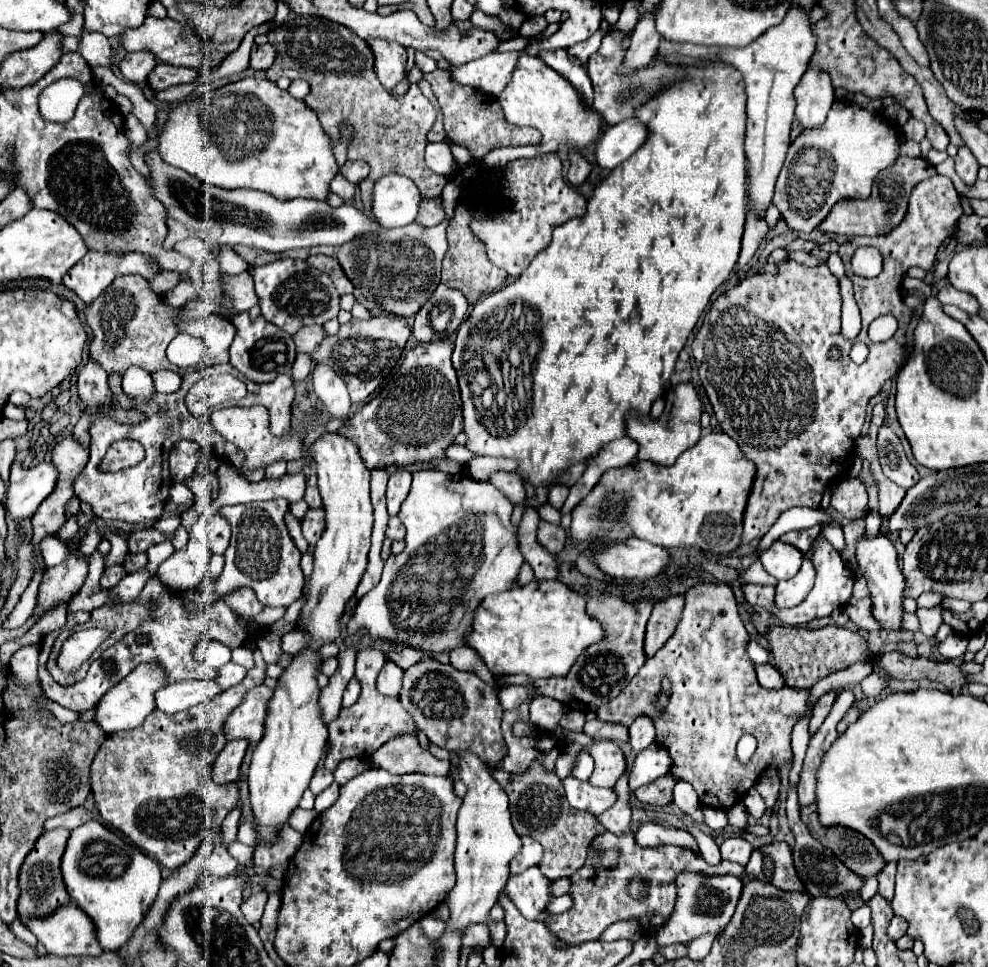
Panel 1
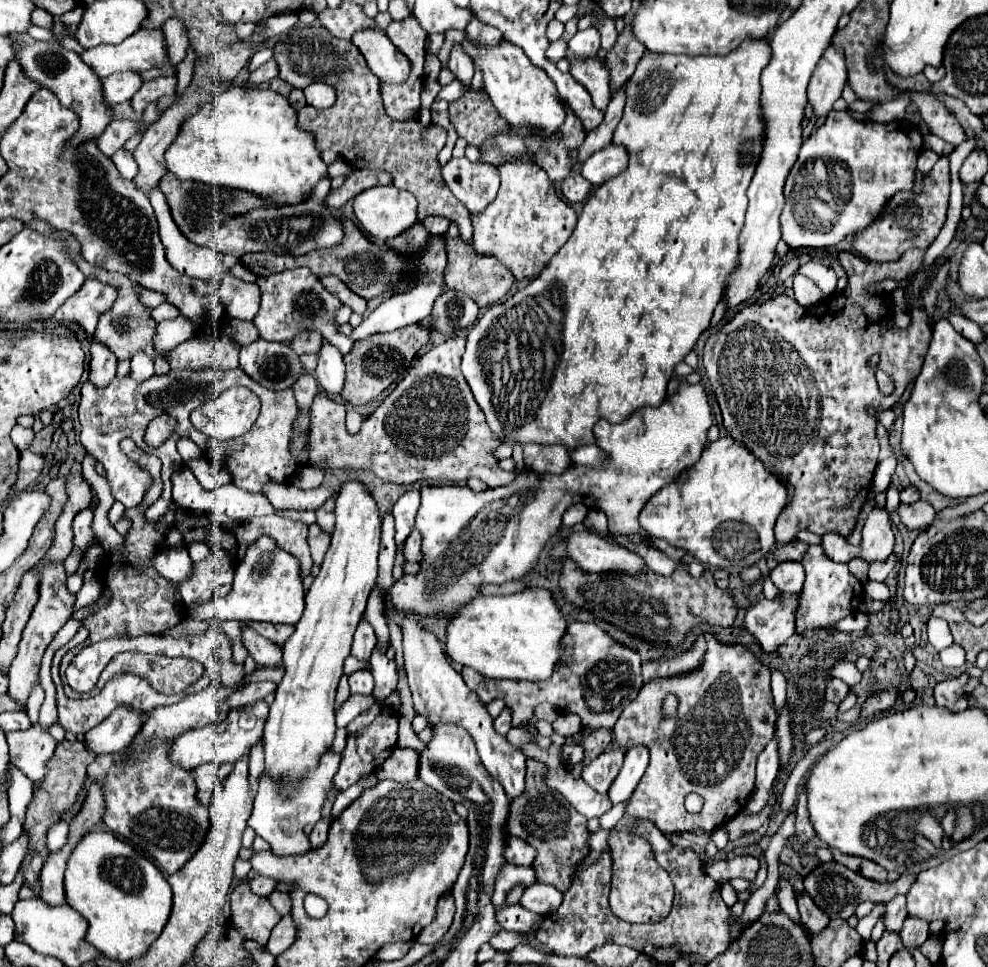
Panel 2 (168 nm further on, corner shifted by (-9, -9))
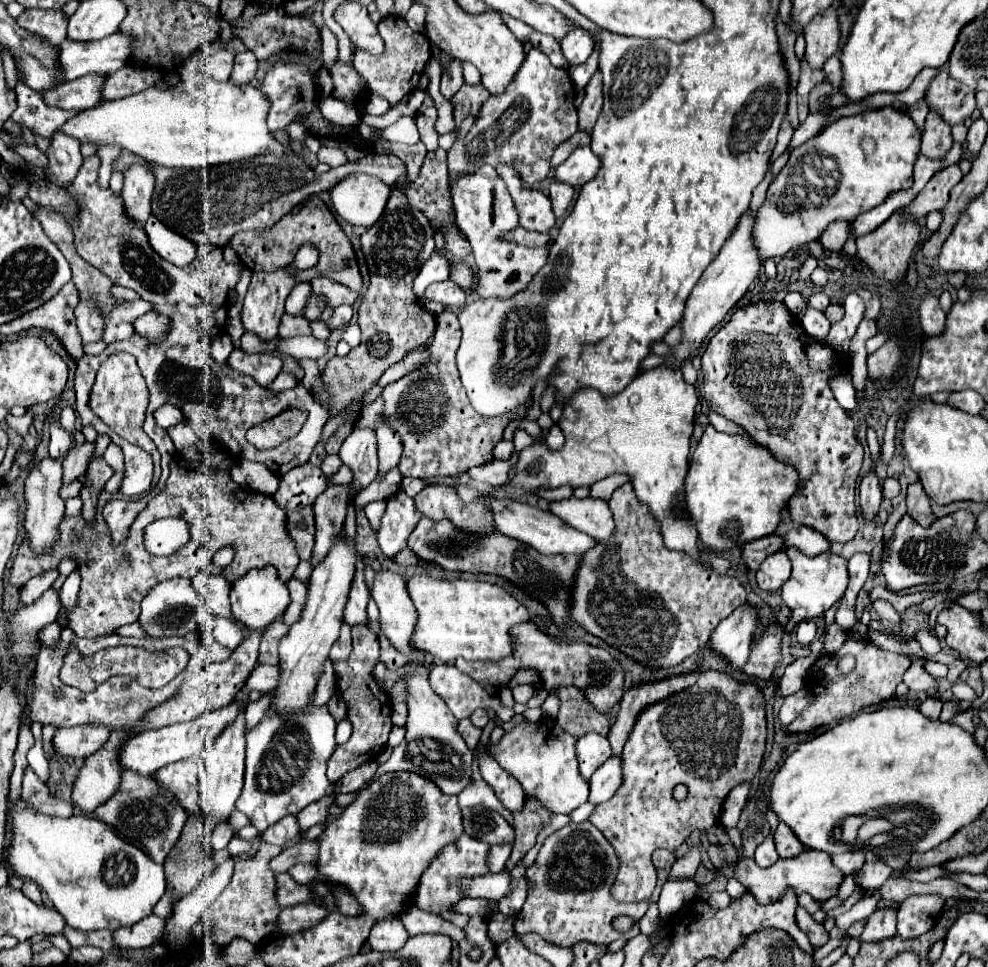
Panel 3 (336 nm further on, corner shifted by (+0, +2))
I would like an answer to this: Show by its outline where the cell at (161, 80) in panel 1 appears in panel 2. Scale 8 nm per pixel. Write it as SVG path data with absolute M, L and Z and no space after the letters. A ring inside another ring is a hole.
M161 76L151 82L143 82L143 88L133 96L131 106L133 110L141 112L147 108L147 104L157 102L161 96L171 96L177 90L177 78L175 76Z

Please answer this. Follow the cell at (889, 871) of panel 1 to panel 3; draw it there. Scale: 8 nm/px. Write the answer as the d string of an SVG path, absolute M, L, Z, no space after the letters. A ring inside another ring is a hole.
M882 909L868 917L868 925L860 935L860 941L880 941L896 935L896 911Z

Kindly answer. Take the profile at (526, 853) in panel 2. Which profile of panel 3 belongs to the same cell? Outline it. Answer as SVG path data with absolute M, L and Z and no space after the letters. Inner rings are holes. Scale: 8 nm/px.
M482 805L464 807L462 823L464 823L464 833L488 845L502 845L514 841L514 831L506 823L506 819L496 811L484 809Z

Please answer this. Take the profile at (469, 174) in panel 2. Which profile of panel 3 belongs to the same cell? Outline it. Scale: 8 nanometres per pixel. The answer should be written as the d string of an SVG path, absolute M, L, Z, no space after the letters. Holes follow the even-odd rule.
M482 165L474 175L462 175L452 181L452 201L456 209L456 225L468 237L474 251L474 277L476 293L482 299L500 297L508 299L520 289L528 287L528 281L548 263L546 247L520 247L504 243L504 235L518 227L518 213L514 209L508 187L500 179L494 167Z

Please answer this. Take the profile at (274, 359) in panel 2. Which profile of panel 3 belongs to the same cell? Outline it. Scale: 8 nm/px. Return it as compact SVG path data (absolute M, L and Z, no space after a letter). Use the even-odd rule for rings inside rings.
M234 349L228 365L240 375L252 377L260 387L268 387L282 369L282 359L272 353L244 353L242 349Z

